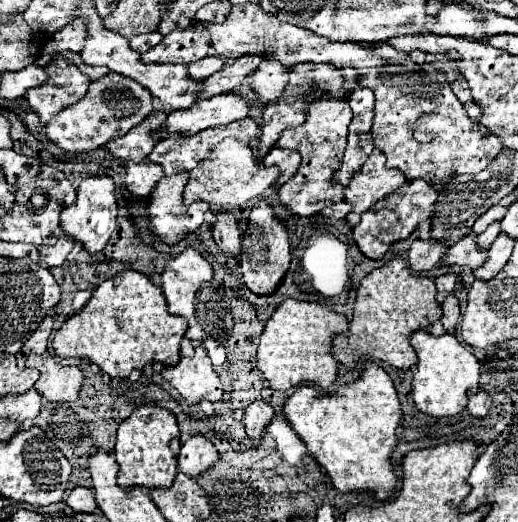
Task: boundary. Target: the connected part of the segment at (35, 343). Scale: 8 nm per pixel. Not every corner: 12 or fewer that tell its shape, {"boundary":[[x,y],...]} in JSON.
{"boundary":[[45,317],[22,347],[22,354],[45,353],[53,317]]}

